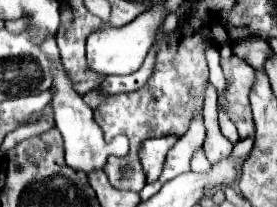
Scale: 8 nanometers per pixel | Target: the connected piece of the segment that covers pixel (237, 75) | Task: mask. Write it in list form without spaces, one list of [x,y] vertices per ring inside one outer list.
[[[230,56],[228,60],[220,60],[228,88],[224,96],[218,100],[224,106],[230,120],[236,124],[240,138],[248,138],[254,132],[252,110],[248,102],[248,90],[254,82],[254,68],[248,66],[242,58]]]

